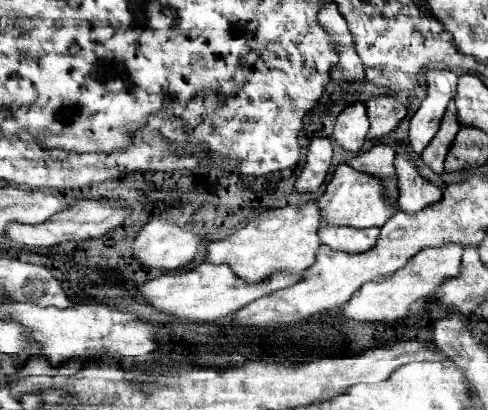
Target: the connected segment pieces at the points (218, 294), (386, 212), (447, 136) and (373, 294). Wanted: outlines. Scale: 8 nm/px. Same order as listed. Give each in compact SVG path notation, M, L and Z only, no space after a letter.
M199 263L191 269L179 269L171 273L161 273L159 277L145 281L139 285L139 295L143 297L145 303L155 307L161 313L175 315L177 319L193 321L193 323L205 323L205 321L215 321L225 315L237 313L241 307L249 305L251 301L273 293L277 289L283 289L287 285L293 285L299 281L297 277L279 273L277 277L271 277L271 281L263 281L259 285L247 285L245 281L239 281L227 265L211 265L211 263Z
M339 165L333 173L333 179L327 185L327 191L317 199L317 207L321 211L321 221L327 225L339 225L339 227L383 227L385 221L399 211L399 205L389 201L385 197L385 189L379 183L377 177L371 177L367 173L355 171L349 165Z
M451 101L445 117L443 117L443 125L439 129L439 133L433 137L431 145L427 145L427 149L421 153L423 163L435 173L435 175L443 175L443 163L445 163L445 155L455 139L459 131L459 121L457 121L457 109L455 109L455 101Z
M449 243L443 249L423 249L419 251L403 269L395 271L391 277L387 277L385 281L379 283L367 283L363 285L341 309L343 319L351 319L351 321L397 321L409 315L409 307L421 299L427 297L429 293L433 293L443 279L455 277L459 273L459 265L461 265L461 253L463 247Z

